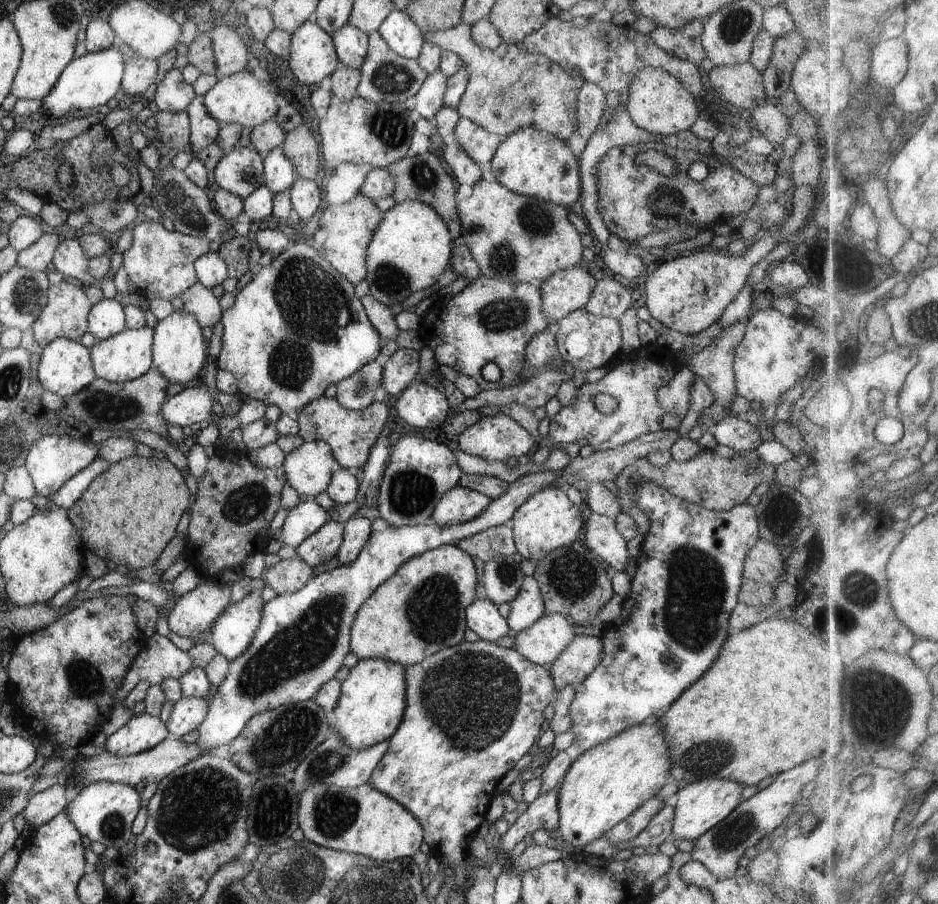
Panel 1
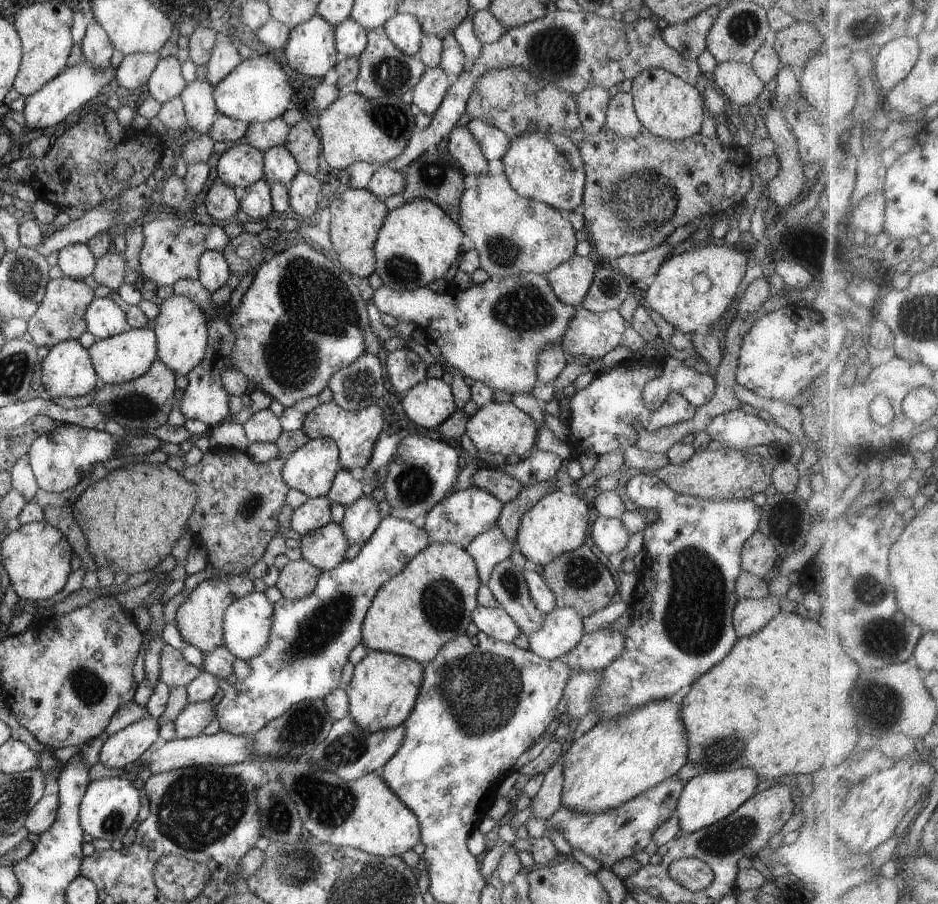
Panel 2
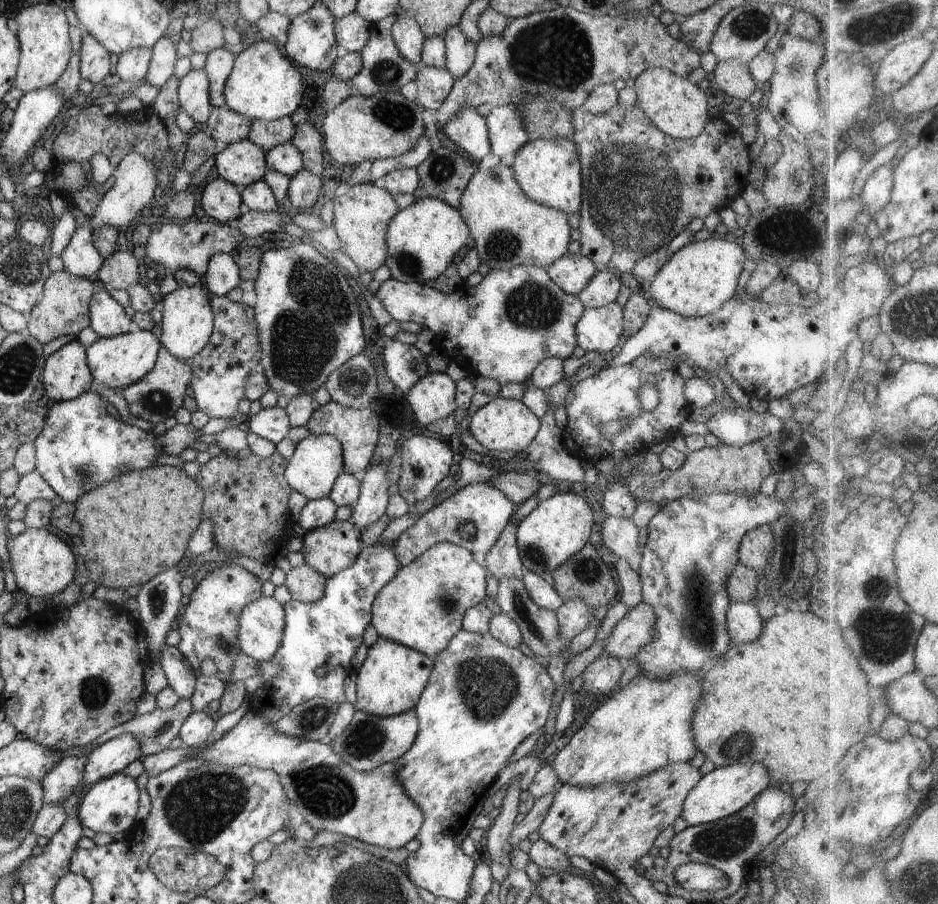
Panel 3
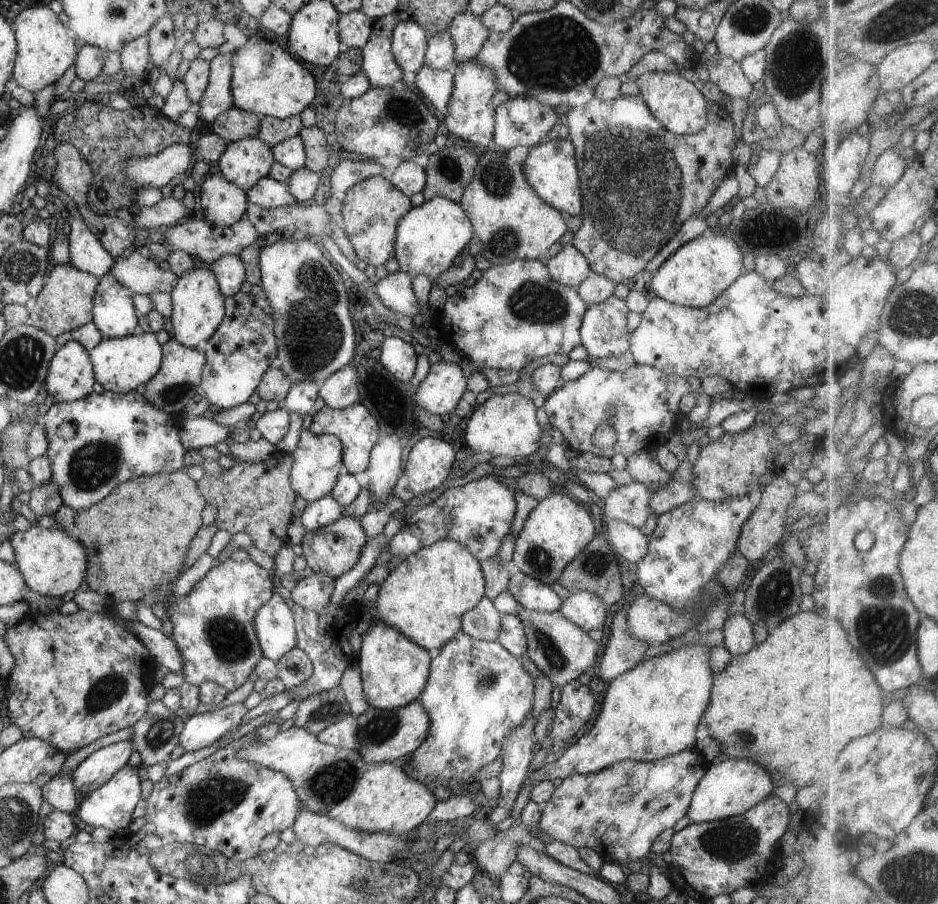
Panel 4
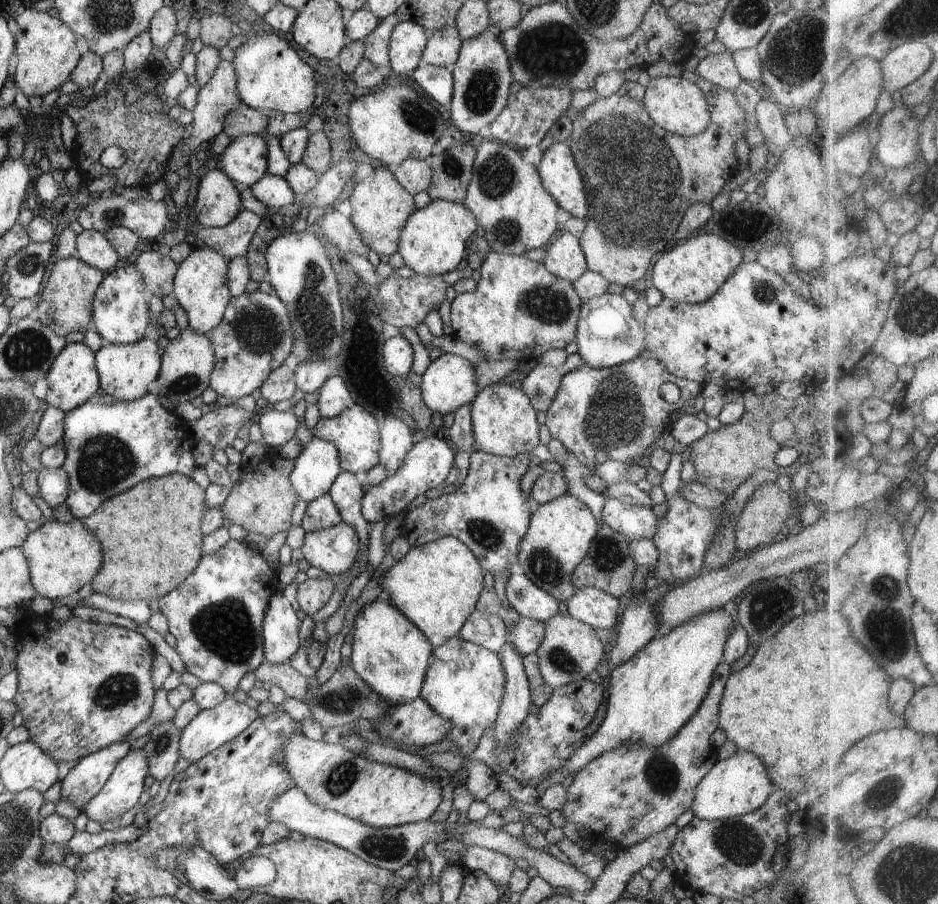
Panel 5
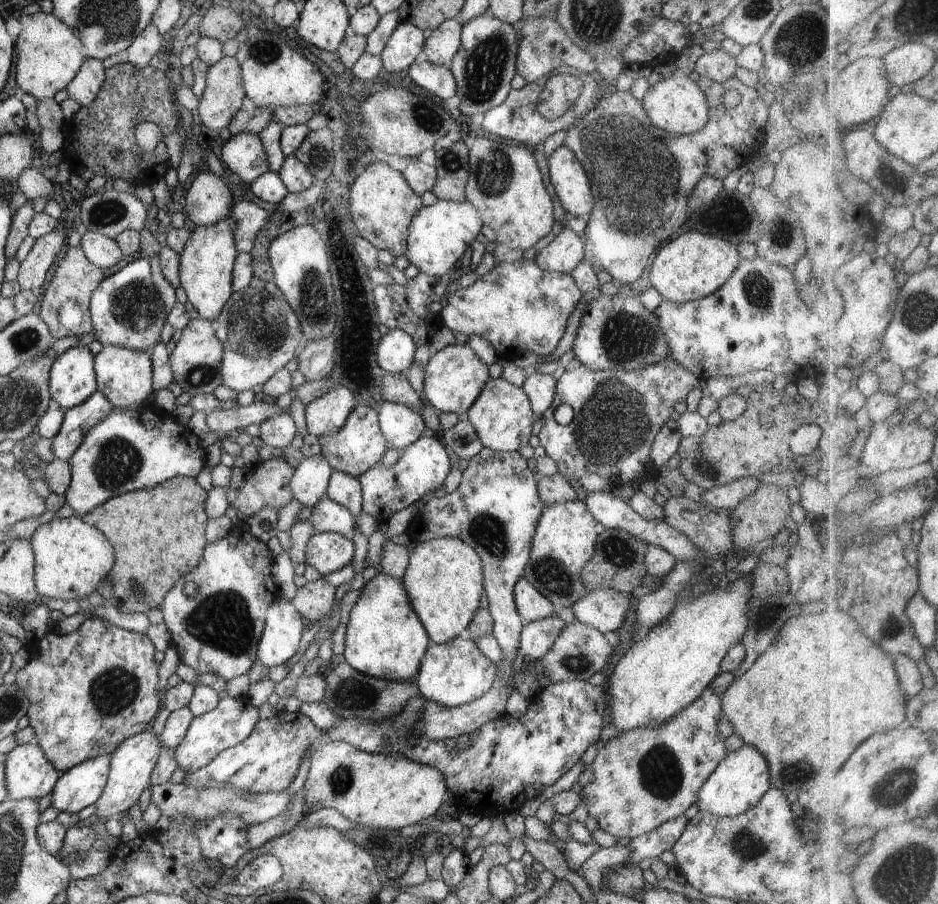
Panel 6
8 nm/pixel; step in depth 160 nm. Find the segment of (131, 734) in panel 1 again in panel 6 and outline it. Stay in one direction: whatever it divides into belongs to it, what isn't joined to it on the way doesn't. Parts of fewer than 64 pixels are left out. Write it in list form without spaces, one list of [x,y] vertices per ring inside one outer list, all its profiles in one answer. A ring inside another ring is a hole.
[[[104,755],[83,762],[66,772],[61,773],[60,778],[54,785],[51,806],[56,813],[77,814],[83,808],[95,802],[102,796],[103,788],[106,786],[110,770],[111,755]]]

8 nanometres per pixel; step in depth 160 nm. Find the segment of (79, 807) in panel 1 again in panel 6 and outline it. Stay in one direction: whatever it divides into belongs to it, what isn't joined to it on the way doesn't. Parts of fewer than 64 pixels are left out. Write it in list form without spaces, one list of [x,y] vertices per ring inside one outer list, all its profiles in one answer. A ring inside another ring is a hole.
[[[150,727],[141,733],[127,738],[114,750],[111,754],[110,770],[106,786],[103,788],[102,796],[95,802],[96,818],[107,820],[111,816],[128,811],[132,805],[138,803],[142,792],[151,786],[151,774],[153,773],[155,764],[158,762],[162,746],[160,737]]]

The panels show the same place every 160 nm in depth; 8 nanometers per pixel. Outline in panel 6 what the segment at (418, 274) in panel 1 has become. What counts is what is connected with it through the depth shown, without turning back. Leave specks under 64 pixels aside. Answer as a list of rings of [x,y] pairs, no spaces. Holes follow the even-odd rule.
[[[438,199],[429,207],[423,206],[412,219],[405,255],[420,269],[420,273],[441,277],[450,269],[457,268],[464,252],[470,249],[470,243],[482,237],[482,225],[478,209],[471,202]]]

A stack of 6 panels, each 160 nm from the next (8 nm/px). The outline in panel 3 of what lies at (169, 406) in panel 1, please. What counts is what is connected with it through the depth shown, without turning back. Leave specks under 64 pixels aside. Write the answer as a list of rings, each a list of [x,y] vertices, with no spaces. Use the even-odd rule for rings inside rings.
[[[212,296],[210,308],[214,314],[214,332],[208,344],[188,363],[192,366],[190,387],[198,410],[212,418],[235,418],[239,416],[237,406],[244,398],[246,378],[259,363],[260,340],[258,326],[254,320],[254,308],[232,302],[230,298]]]

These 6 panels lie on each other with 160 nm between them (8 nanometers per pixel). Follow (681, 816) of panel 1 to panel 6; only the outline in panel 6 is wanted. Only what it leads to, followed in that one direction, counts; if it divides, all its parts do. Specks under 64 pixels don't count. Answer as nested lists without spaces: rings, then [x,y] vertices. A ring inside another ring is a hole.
[[[744,744],[738,750],[727,752],[708,780],[698,789],[697,805],[719,817],[735,817],[753,807],[771,787],[769,766],[764,755],[753,746]]]

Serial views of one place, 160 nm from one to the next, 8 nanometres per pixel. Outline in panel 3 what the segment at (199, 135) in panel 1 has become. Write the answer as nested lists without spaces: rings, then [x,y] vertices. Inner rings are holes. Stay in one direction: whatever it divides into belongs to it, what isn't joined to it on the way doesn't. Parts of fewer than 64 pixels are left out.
[[[203,69],[192,70],[179,79],[178,95],[181,110],[190,116],[195,124],[204,124],[212,111],[209,94],[209,80]]]

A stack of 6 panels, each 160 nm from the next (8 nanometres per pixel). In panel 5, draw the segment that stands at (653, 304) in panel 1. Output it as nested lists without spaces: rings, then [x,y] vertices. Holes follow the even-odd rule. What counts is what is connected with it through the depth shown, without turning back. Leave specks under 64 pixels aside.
[[[694,234],[658,258],[652,268],[652,287],[680,303],[702,303],[712,298],[743,262],[743,252],[716,234]]]

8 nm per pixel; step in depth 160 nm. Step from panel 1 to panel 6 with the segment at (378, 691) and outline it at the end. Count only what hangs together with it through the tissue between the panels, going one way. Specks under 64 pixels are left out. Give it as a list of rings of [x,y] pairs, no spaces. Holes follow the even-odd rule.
[[[378,569],[366,574],[360,584],[362,592],[360,592],[355,604],[351,606],[348,624],[346,624],[345,650],[340,659],[345,659],[354,670],[362,674],[389,681],[409,682],[410,679],[415,678],[422,657],[432,644],[424,625],[411,605],[401,580]]]

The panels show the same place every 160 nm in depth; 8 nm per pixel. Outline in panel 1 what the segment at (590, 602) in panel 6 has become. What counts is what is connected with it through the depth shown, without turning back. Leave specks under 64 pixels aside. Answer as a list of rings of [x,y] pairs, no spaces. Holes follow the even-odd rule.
[[[547,614],[514,637],[514,650],[532,664],[550,666],[577,636],[574,627],[564,614]]]

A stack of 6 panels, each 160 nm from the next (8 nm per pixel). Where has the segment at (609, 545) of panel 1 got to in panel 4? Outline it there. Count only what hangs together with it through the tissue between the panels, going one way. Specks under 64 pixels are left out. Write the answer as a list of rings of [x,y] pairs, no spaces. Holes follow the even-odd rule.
[[[615,519],[607,520],[604,528],[615,554],[626,564],[638,563],[648,552],[648,537],[642,532],[628,524]]]

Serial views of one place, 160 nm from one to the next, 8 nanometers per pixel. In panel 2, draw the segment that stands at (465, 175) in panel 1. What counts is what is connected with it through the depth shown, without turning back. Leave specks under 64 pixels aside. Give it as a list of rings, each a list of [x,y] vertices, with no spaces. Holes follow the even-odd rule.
[[[456,126],[448,138],[448,151],[458,170],[465,175],[487,174],[488,160],[482,154],[482,148],[468,126]]]

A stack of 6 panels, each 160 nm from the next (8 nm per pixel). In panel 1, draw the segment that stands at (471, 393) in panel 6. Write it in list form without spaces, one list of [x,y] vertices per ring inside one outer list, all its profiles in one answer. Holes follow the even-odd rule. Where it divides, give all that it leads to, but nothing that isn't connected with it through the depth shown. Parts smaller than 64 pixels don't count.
[[[419,382],[409,386],[396,400],[398,417],[412,428],[435,430],[447,420],[450,404],[437,383]]]

